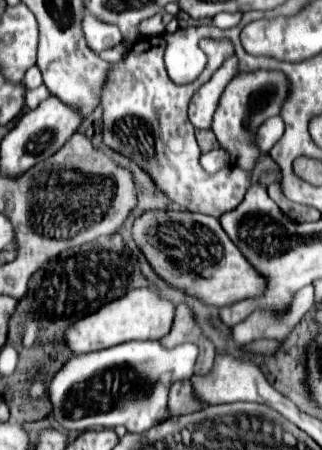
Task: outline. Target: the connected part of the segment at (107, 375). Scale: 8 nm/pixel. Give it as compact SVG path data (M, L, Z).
M128 341L120 343L110 349L84 353L72 357L60 373L52 379L52 405L54 405L54 419L70 431L84 431L90 427L116 427L124 425L130 433L142 433L156 423L164 421L170 412L168 410L168 391L172 383L190 379L194 375L194 363L198 357L196 343L182 343L172 349L166 349L160 341Z

